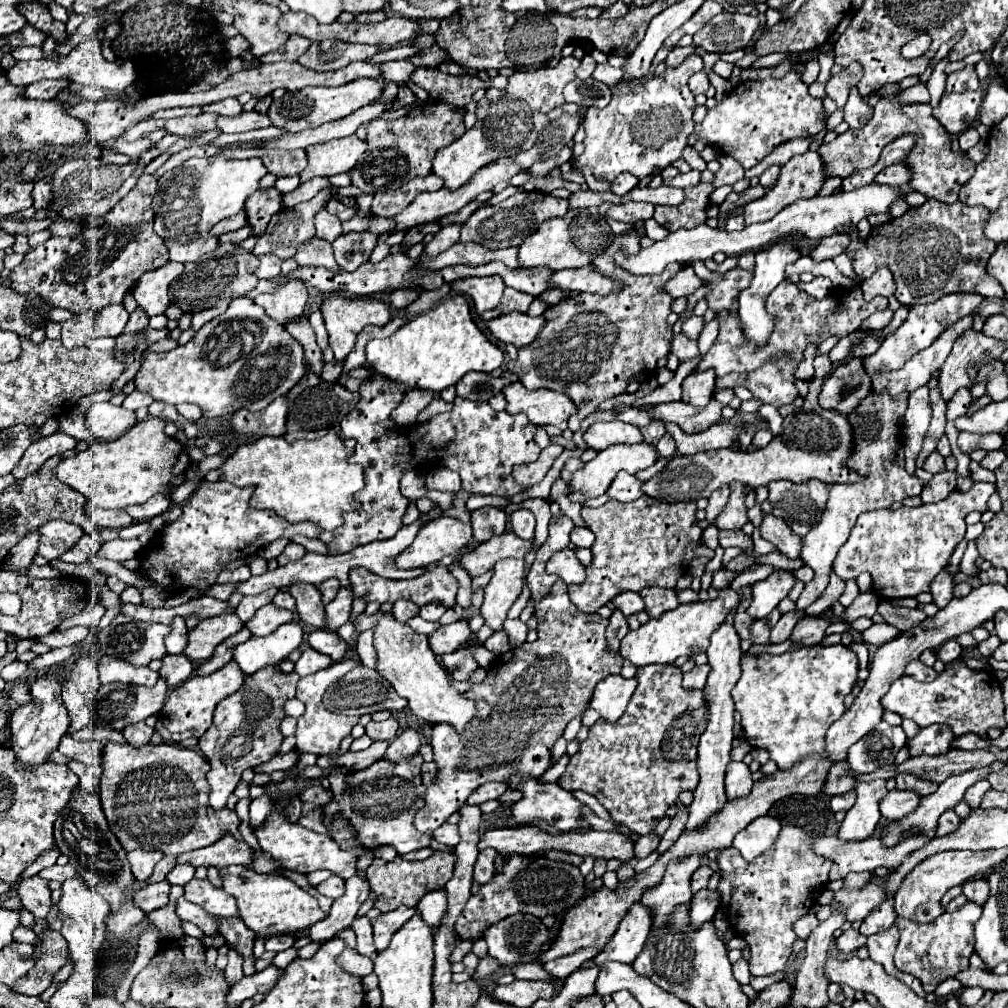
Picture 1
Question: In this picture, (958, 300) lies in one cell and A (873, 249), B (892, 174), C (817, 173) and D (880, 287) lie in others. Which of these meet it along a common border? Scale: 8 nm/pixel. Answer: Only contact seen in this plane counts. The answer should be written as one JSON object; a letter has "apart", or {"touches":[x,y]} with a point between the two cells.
{"A":{"touches":[948,294]},"B":"apart","C":"apart","D":"apart"}

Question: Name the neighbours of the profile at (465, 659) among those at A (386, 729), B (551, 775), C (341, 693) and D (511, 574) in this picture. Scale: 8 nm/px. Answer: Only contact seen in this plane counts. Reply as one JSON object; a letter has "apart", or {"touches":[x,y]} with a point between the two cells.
{"A":"apart","B":"apart","C":"apart","D":"apart"}

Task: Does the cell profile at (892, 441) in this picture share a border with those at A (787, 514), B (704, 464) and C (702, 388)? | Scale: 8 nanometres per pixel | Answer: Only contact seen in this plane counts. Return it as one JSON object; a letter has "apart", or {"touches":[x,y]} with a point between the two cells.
{"A":{"touches":[822,512]},"B":{"touches":[849,458]},"C":"apart"}

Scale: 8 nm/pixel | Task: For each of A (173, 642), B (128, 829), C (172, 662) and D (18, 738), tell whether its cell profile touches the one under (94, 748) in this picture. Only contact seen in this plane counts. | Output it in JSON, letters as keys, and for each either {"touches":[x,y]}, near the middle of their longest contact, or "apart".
{"A":"apart","B":{"touches":[102,754]},"C":"apart","D":{"touches":[59,741]}}

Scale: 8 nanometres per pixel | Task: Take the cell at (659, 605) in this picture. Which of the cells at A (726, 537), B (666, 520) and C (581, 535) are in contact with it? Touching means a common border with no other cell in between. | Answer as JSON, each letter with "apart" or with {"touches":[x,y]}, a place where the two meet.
{"A":"apart","B":{"touches":[656,586]},"C":"apart"}

